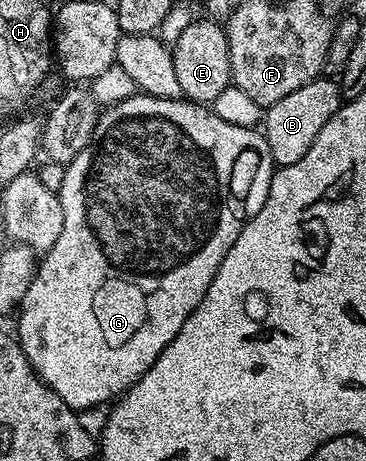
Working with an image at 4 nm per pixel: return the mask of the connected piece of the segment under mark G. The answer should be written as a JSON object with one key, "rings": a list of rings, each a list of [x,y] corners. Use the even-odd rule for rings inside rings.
{"rings":[[[133,95],[116,105],[107,106],[101,112],[92,144],[87,145],[66,167],[66,179],[62,181],[58,194],[62,203],[62,235],[58,235],[58,243],[54,243],[54,247],[50,247],[39,258],[36,274],[26,291],[24,301],[19,305],[18,348],[28,357],[44,384],[53,389],[71,409],[95,410],[100,405],[107,406],[127,393],[143,373],[150,371],[158,355],[162,355],[162,351],[175,339],[178,331],[182,331],[182,323],[186,323],[198,303],[202,303],[206,287],[210,287],[226,251],[234,247],[234,239],[238,239],[244,224],[258,215],[258,211],[262,211],[262,203],[266,203],[274,172],[270,143],[266,143],[259,128],[247,129],[244,125],[235,125],[210,110],[208,105],[197,105],[194,101],[180,97]]]}

